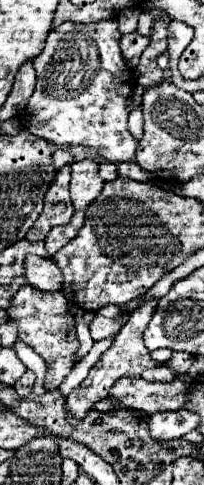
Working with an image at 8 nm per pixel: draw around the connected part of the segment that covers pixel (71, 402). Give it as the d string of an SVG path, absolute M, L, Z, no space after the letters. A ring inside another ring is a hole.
M148 298L144 300L134 312L130 312L130 320L122 326L122 330L118 332L114 344L104 352L104 356L98 360L98 364L90 370L88 378L66 398L66 410L72 418L76 420L82 420L86 418L86 414L90 410L94 410L94 404L102 398L108 396L112 384L122 378L122 376L140 376L146 368L154 368L154 366L162 366L160 362L154 362L150 360L150 354L148 354L148 348L144 346L144 340L142 340L142 334L152 318L152 314L156 312L156 306L158 306L158 298Z

